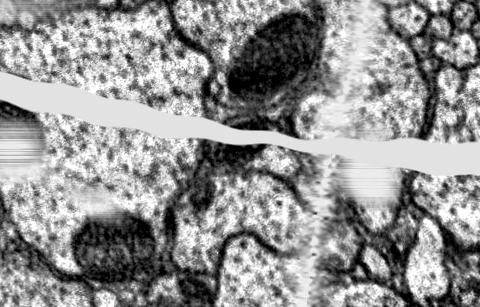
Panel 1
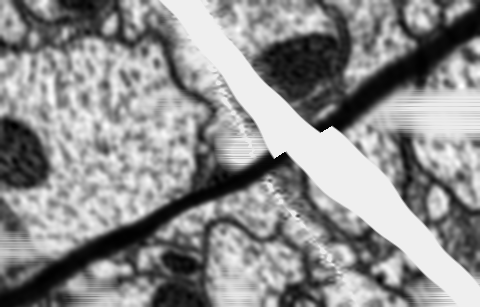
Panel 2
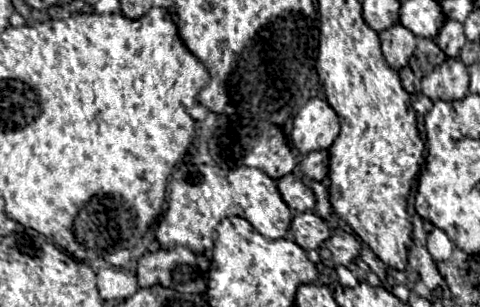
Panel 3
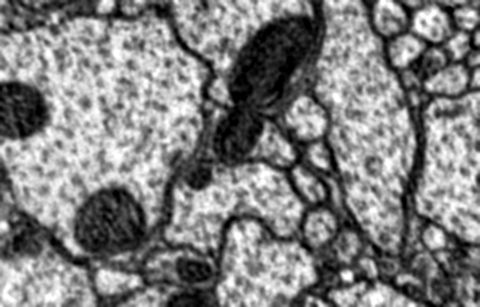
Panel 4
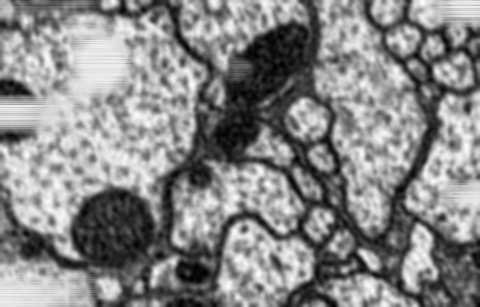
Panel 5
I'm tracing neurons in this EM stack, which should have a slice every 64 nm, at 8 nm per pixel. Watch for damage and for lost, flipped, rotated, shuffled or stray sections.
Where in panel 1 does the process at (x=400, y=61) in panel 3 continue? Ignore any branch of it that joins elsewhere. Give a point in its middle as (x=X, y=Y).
(x=410, y=20)

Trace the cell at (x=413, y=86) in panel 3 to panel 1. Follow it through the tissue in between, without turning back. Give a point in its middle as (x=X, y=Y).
(x=422, y=46)

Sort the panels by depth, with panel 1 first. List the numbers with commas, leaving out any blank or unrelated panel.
1, 5, 2, 4, 3

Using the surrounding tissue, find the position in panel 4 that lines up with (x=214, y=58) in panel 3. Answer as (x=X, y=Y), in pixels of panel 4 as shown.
(x=213, y=57)

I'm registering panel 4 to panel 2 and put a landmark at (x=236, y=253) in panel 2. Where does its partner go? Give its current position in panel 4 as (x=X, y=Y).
(x=252, y=255)

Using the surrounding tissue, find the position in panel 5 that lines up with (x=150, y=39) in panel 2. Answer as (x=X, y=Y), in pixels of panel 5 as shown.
(x=155, y=11)

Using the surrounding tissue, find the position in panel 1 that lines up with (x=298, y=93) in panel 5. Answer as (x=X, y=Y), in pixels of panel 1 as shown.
(x=306, y=90)

